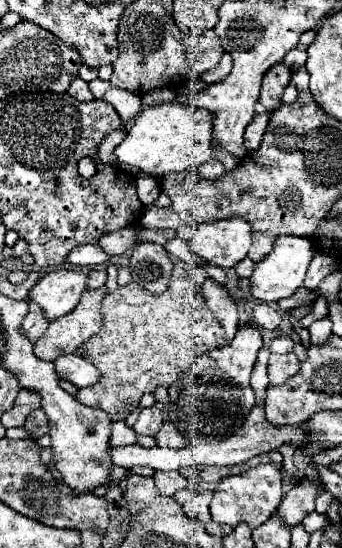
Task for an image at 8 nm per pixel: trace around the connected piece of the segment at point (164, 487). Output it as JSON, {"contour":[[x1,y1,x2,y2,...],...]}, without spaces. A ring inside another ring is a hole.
{"contour":[[158,471,154,475,154,481,160,495,174,495,178,489,186,485,186,477,178,471]]}

